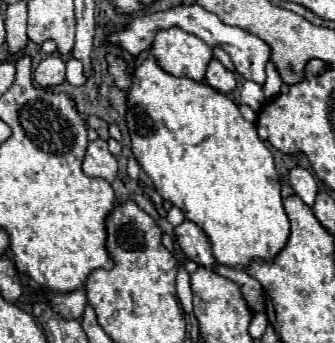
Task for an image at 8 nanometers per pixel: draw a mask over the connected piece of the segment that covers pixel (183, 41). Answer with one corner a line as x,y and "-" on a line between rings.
171,27
157,33
151,51
143,51
135,65
139,65
147,55
155,55
157,63
175,77
203,81
213,51
197,35
187,35
187,31
179,31
179,27

